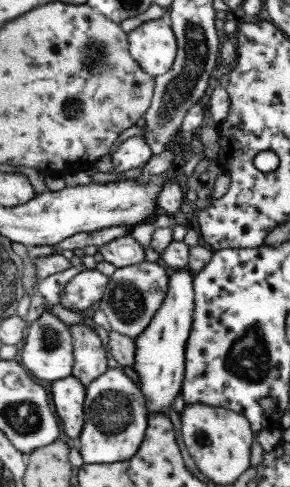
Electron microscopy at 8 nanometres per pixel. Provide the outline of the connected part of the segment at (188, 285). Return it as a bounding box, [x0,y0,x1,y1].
[135,269,195,414]

